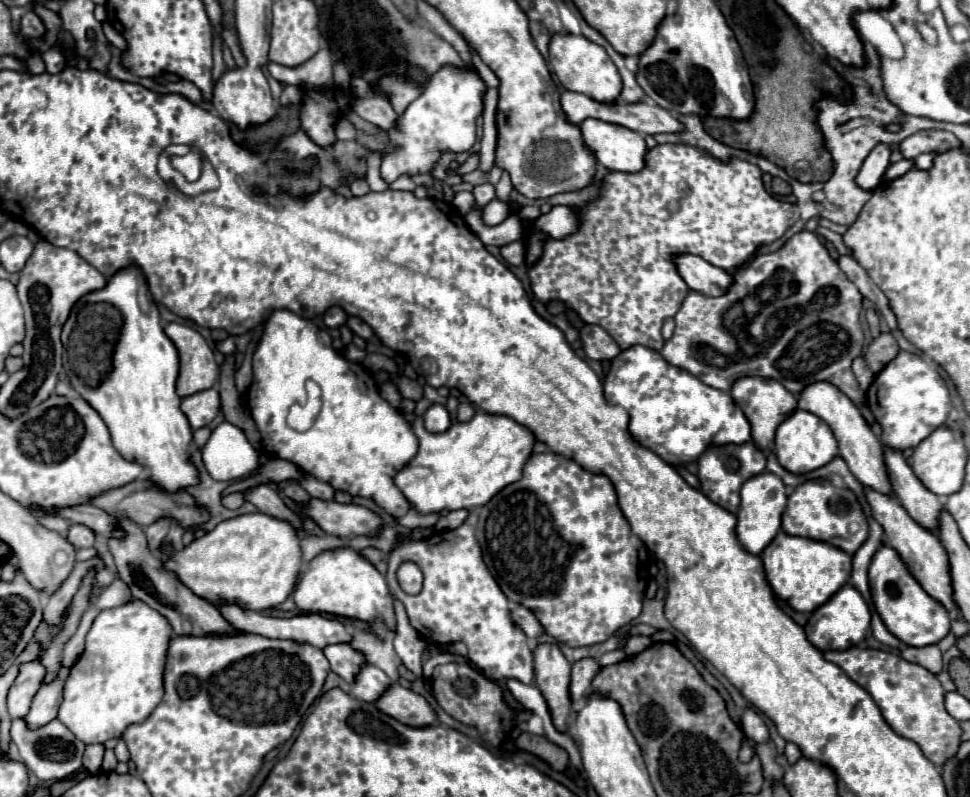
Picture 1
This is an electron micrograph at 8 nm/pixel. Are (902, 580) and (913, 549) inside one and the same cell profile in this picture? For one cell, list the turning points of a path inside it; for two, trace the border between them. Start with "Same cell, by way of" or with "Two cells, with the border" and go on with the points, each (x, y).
Two cells, with the border (885, 542), (887, 546), (893, 547), (898, 552), (900, 559), (906, 564), (908, 571), (914, 576), (914, 579), (917, 579), (922, 589), (936, 601)

